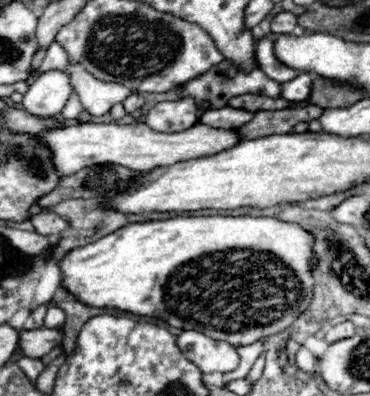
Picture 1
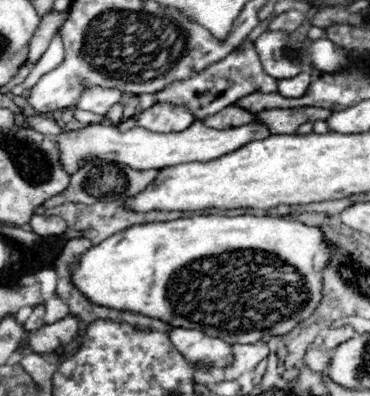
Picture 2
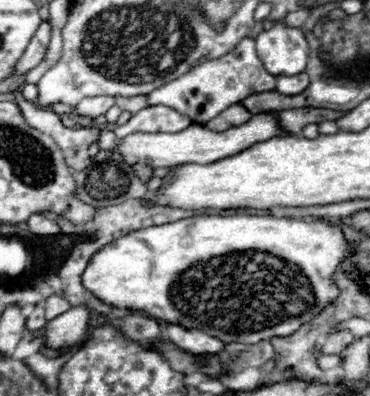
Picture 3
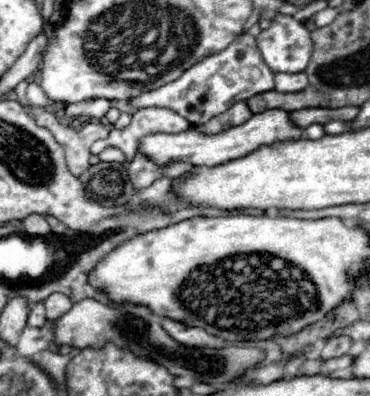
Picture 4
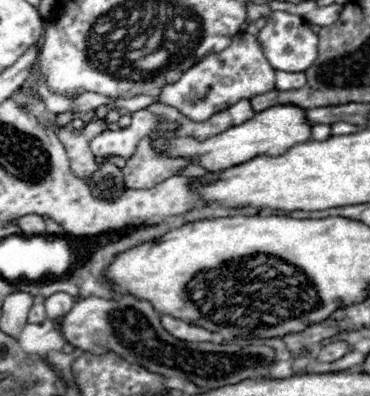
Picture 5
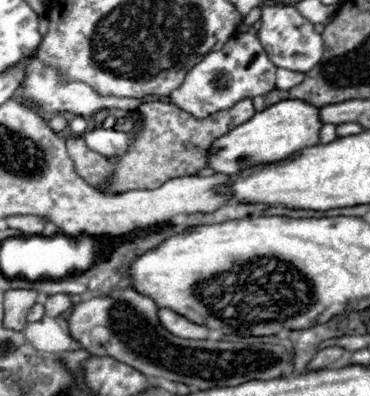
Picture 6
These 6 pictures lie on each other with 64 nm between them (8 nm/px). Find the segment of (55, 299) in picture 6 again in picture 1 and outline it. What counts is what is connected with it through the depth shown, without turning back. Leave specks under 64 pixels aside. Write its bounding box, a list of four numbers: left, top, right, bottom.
[44,302,66,328]

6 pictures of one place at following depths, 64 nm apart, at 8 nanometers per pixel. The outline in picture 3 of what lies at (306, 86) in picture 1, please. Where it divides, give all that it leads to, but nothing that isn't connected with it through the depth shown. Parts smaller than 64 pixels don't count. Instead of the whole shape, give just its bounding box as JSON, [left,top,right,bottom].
[276,72,308,96]

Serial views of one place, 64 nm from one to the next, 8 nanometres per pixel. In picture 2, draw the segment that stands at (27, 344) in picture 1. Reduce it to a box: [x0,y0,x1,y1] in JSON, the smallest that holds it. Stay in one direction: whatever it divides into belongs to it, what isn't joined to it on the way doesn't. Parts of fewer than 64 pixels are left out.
[28,314,78,354]

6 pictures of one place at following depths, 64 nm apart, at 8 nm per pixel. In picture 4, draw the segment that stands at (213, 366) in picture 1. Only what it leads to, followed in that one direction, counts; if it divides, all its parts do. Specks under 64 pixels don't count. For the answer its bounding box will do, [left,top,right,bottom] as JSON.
[162,318,224,348]

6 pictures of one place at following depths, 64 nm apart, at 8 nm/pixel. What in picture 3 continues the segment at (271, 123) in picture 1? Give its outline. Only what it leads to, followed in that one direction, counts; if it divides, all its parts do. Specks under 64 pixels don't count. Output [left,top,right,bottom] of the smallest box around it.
[278,108,346,134]

